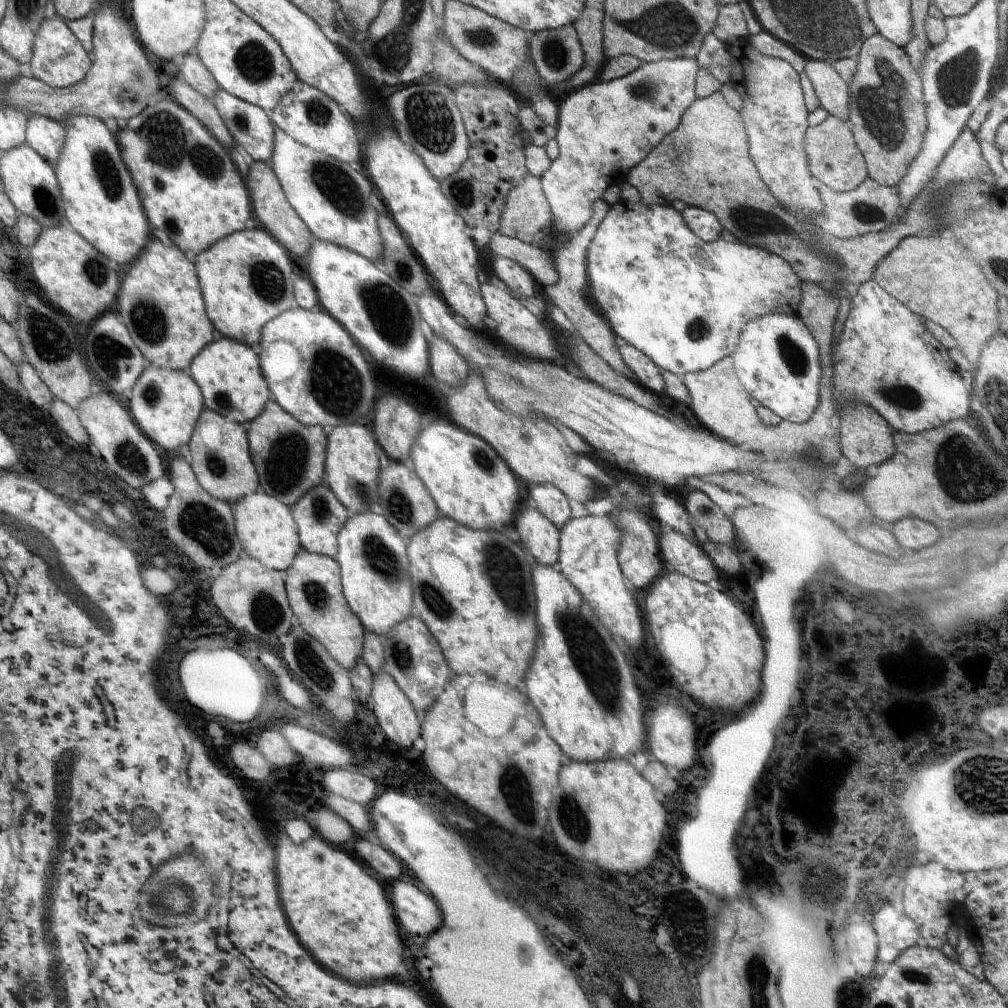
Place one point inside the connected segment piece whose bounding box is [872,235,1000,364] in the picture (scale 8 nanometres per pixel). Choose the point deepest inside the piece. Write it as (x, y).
(933, 276)

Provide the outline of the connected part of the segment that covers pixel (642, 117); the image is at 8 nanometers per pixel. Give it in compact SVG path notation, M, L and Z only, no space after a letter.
M678 58L672 61L646 63L627 76L610 81L597 80L583 88L566 91L559 100L557 141L559 156L540 178L541 190L551 209L553 225L550 233L579 231L590 216L592 202L602 200L611 185L621 186L630 170L644 161L646 156L680 125L684 112L696 100L695 79L697 60Z

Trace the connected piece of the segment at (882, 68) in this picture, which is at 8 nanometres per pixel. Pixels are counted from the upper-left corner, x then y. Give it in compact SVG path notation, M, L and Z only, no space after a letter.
M875 33L864 40L856 60L856 73L851 82L847 84L849 93L849 118L847 123L855 144L864 158L867 177L872 178L880 185L896 187L904 178L908 166L918 156L927 130L919 74L912 67L906 52L883 38L879 33Z

